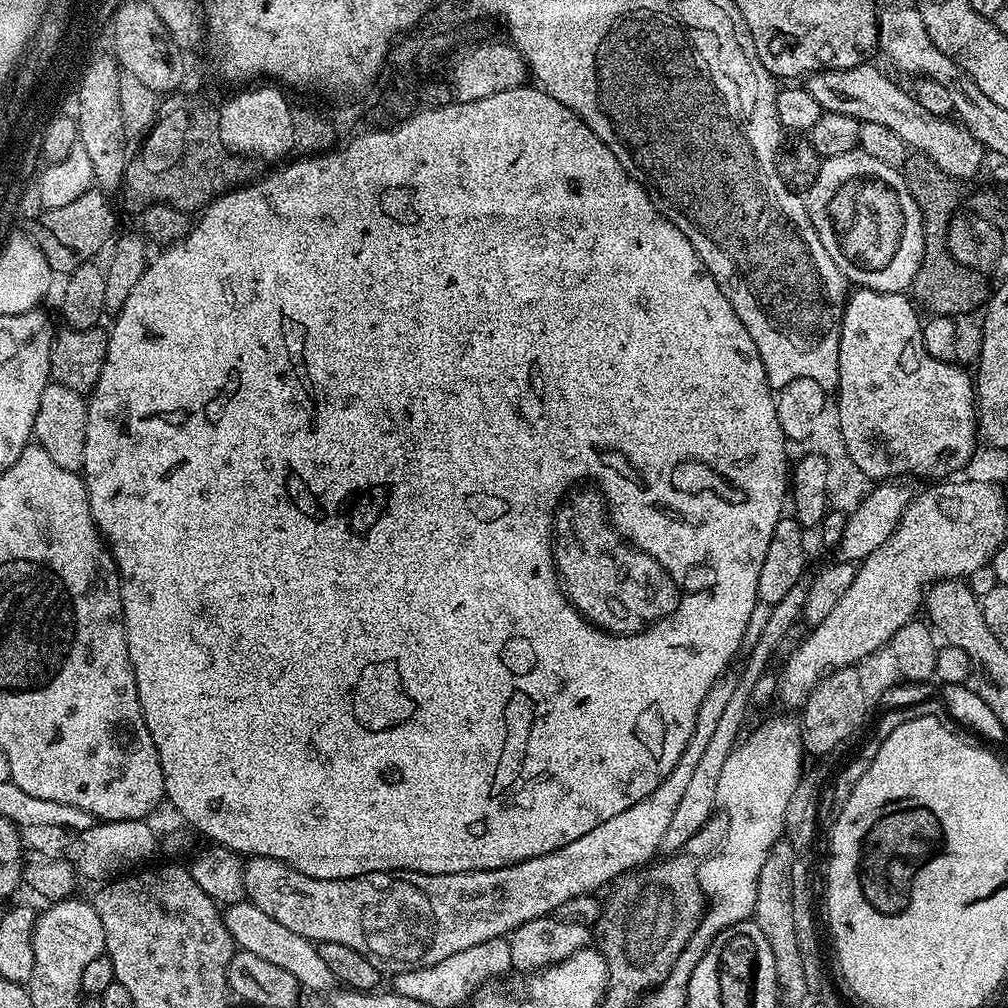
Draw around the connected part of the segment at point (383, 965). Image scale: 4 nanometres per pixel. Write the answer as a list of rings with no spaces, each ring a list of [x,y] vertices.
[[[729,670],[723,672],[706,690],[706,698],[702,698],[702,706],[698,706],[698,718],[694,726],[694,734],[690,734],[690,742],[686,742],[686,750],[682,750],[682,758],[666,774],[666,778],[642,802],[634,802],[630,810],[622,810],[622,814],[614,814],[602,826],[594,826],[590,834],[582,834],[582,838],[574,838],[570,846],[562,846],[550,854],[542,854],[538,858],[530,858],[526,862],[511,864],[505,868],[494,870],[478,870],[477,872],[459,872],[458,874],[426,874],[425,872],[371,872],[345,880],[323,880],[310,878],[274,858],[250,856],[244,860],[244,881],[246,897],[258,910],[270,914],[282,926],[294,930],[294,934],[302,934],[302,938],[317,945],[326,942],[342,942],[342,946],[350,946],[350,950],[358,950],[362,958],[370,958],[381,973],[395,974],[415,968],[434,966],[444,958],[449,958],[458,951],[464,951],[487,939],[507,937],[509,933],[530,922],[531,919],[552,916],[555,908],[592,892],[595,888],[611,885],[617,878],[641,866],[647,865],[655,852],[661,849],[670,820],[678,809],[678,802],[689,786],[693,777],[694,766],[701,761],[730,698],[733,697],[737,684],[737,673]]]

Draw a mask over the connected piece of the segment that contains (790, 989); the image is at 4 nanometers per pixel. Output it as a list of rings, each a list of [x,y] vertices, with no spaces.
[[[781,838],[773,844],[758,876],[758,892],[755,894],[755,910],[752,915],[774,955],[775,978],[781,999],[790,1004],[798,1004],[809,995],[805,967],[802,966],[797,935],[794,934],[792,880],[793,866],[797,859],[789,839]]]

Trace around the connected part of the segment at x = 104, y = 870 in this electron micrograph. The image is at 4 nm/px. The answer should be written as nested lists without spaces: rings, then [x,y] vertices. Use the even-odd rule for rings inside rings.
[[[109,820],[96,822],[88,830],[75,833],[68,844],[65,859],[75,866],[77,873],[94,884],[111,881],[146,861],[158,850],[158,836],[144,820]]]

